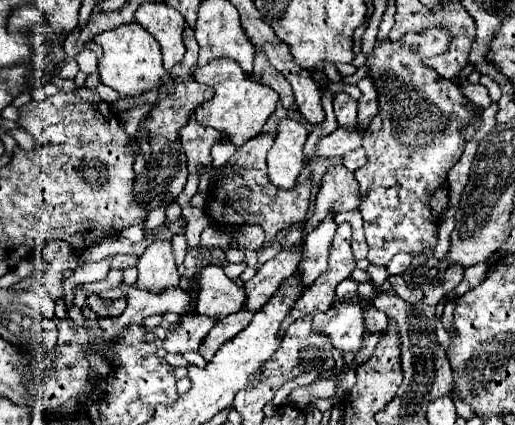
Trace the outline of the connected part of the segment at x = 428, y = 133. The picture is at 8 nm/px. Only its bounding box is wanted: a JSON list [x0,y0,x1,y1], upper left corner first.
[355,28,479,266]

